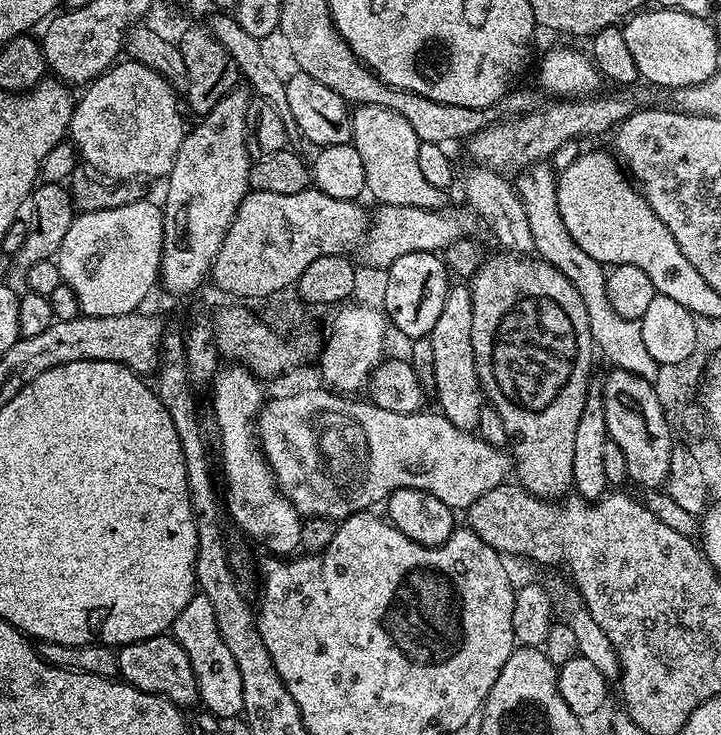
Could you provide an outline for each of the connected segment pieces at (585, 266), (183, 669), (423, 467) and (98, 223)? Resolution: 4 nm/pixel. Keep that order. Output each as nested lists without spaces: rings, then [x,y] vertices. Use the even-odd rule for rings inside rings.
[[[541,162],[532,165],[515,177],[514,191],[520,197],[520,203],[524,206],[526,222],[530,226],[530,234],[534,236],[535,255],[544,260],[547,264],[555,264],[559,267],[566,278],[577,286],[584,284],[603,285],[606,279],[605,265],[599,264],[566,230],[562,222],[562,214],[558,214],[558,194],[556,193],[557,175],[547,163]]]
[[[171,634],[119,645],[116,652],[116,666],[119,679],[138,690],[164,696],[170,702],[181,706],[192,703],[195,705],[199,701],[200,691],[196,688],[194,666],[190,666],[186,650],[182,650],[176,637]]]
[[[323,387],[320,388],[308,388],[305,392],[294,393],[293,396],[280,396],[277,400],[269,399],[260,409],[260,417],[256,420],[256,434],[260,451],[264,453],[264,461],[270,466],[272,476],[276,479],[276,485],[280,488],[280,492],[296,507],[296,511],[300,513],[301,517],[321,516],[324,519],[339,522],[354,515],[355,512],[367,512],[375,509],[377,507],[375,504],[379,500],[380,503],[387,501],[388,495],[396,488],[426,490],[430,494],[434,494],[434,498],[446,502],[446,506],[450,506],[454,510],[466,510],[475,500],[482,498],[482,494],[486,494],[497,488],[499,484],[505,483],[513,471],[514,461],[504,448],[495,448],[487,444],[485,440],[480,439],[479,435],[458,430],[458,426],[454,426],[454,422],[450,422],[440,415],[439,411],[421,410],[410,414],[394,414],[394,410],[382,410],[382,406],[371,403],[367,399],[349,398],[347,395],[337,394],[331,390],[325,390]]]
[[[145,198],[134,202],[130,206],[114,206],[114,210],[94,210],[93,212],[79,213],[73,219],[70,230],[66,230],[66,238],[62,238],[62,246],[56,251],[54,259],[60,271],[61,281],[68,284],[70,290],[74,290],[74,294],[78,294],[78,306],[83,315],[110,318],[114,314],[130,314],[137,311],[143,305],[140,303],[151,294],[152,287],[157,287],[160,274],[160,259],[162,258],[162,250],[164,249],[164,213],[159,203],[151,204],[150,200]]]

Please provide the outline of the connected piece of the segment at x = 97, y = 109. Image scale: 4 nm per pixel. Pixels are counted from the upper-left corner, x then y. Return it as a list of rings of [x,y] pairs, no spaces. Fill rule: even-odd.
[[[124,58],[81,92],[84,93],[79,93],[75,101],[68,130],[79,159],[83,163],[85,160],[93,173],[101,172],[101,177],[112,182],[140,182],[143,176],[167,177],[184,141],[186,123],[181,101],[176,101],[177,89],[161,72]]]

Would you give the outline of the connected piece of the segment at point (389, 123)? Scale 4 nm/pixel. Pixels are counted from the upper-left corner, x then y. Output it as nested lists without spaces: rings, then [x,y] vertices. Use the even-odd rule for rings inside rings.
[[[362,105],[351,109],[352,139],[351,143],[362,157],[362,167],[366,169],[364,187],[367,195],[373,196],[380,204],[390,206],[418,206],[419,208],[445,207],[445,193],[430,186],[422,178],[418,167],[418,146],[421,144],[413,127],[402,114],[378,105]]]

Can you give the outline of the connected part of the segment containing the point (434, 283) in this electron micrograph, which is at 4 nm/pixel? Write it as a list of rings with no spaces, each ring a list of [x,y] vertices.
[[[435,252],[402,254],[402,258],[398,258],[386,269],[385,276],[388,277],[384,280],[382,311],[391,327],[408,336],[409,341],[423,336],[431,337],[434,322],[438,322],[438,317],[442,314],[442,305],[446,302],[450,287],[448,265]]]

